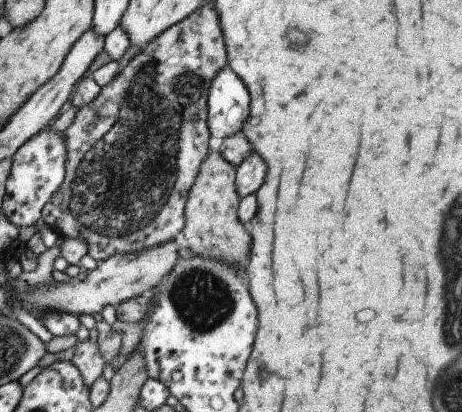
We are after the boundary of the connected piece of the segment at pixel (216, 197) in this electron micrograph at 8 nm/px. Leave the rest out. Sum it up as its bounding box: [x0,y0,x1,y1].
[182,149,252,271]

